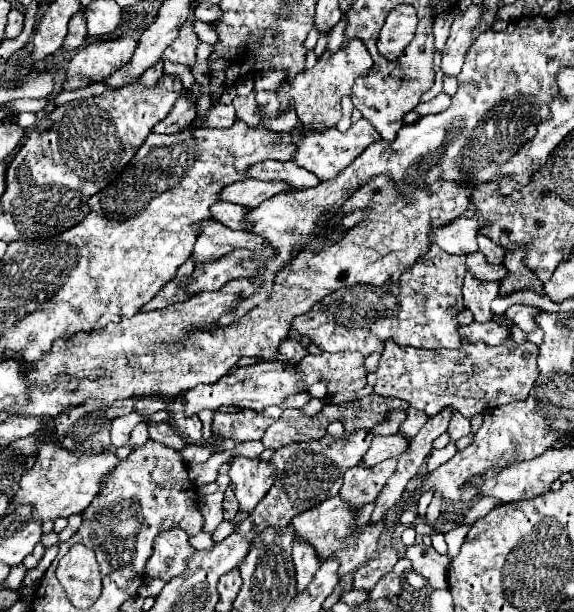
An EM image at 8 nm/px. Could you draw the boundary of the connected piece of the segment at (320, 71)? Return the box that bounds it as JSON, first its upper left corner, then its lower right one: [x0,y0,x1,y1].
[277,39,373,129]

